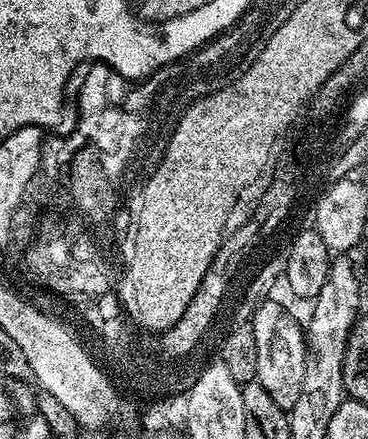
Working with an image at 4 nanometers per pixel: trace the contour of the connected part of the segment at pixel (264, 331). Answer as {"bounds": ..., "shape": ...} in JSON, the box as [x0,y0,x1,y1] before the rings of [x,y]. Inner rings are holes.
{"bounds":[254,297,307,412],"shape":[[[270,297],[265,302],[254,308],[254,319],[257,332],[255,332],[256,352],[258,353],[258,371],[256,380],[263,389],[271,395],[271,400],[282,407],[285,412],[293,410],[295,401],[299,401],[299,393],[303,389],[303,373],[305,372],[305,357],[307,354],[307,335],[297,324],[297,319],[281,303],[276,303],[276,298]]]}

